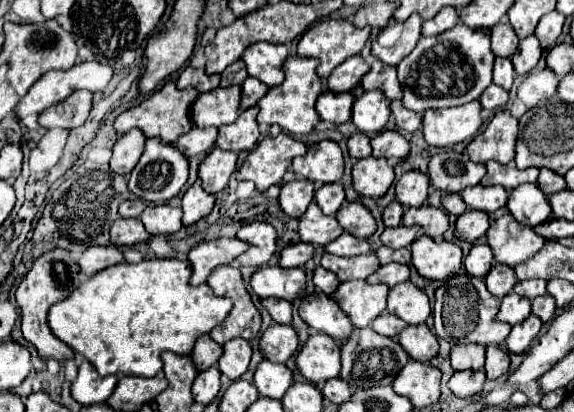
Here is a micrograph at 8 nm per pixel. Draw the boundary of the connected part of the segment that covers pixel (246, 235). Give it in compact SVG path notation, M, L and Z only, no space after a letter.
M253 221L253 223L239 229L237 239L251 243L249 251L245 251L243 255L237 257L237 265L261 267L261 263L269 263L269 259L277 251L277 243L275 243L277 231L269 223Z

